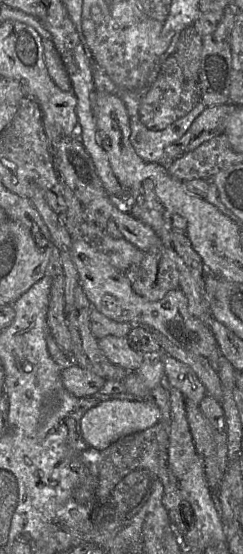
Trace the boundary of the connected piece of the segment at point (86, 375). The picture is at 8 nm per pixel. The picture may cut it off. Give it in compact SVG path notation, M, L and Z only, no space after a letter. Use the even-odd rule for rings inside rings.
M76 362L63 367L61 379L65 389L75 397L90 397L99 392L106 380Z

